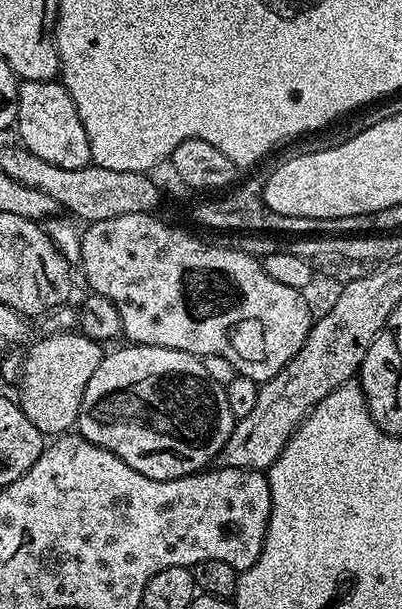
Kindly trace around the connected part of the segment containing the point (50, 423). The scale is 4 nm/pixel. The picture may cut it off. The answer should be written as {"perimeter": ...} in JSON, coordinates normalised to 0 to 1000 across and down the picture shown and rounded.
{"perimeter":[[[189,542],[122,547],[80,571],[70,571],[55,606],[47,660],[57,678],[114,718],[149,718],[179,709],[192,698],[197,665],[206,665],[206,645],[216,626],[246,606],[256,588],[254,565],[219,557]]]}

